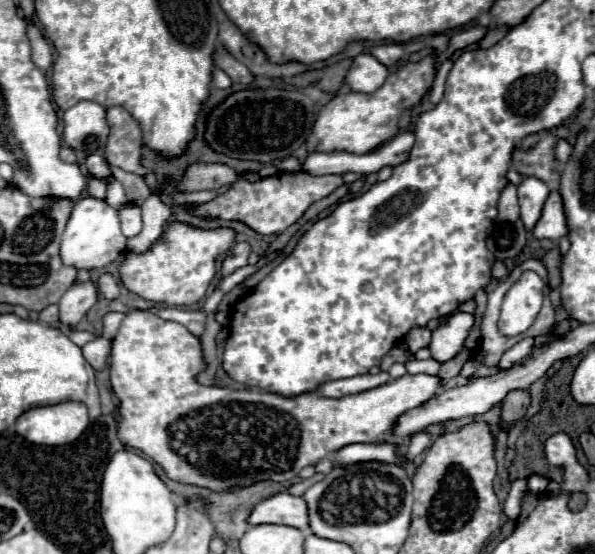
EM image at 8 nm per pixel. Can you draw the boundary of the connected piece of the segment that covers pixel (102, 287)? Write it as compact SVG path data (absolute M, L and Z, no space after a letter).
M101 274L97 280L97 290L103 298L115 300L120 295L120 286L118 280L112 274Z

